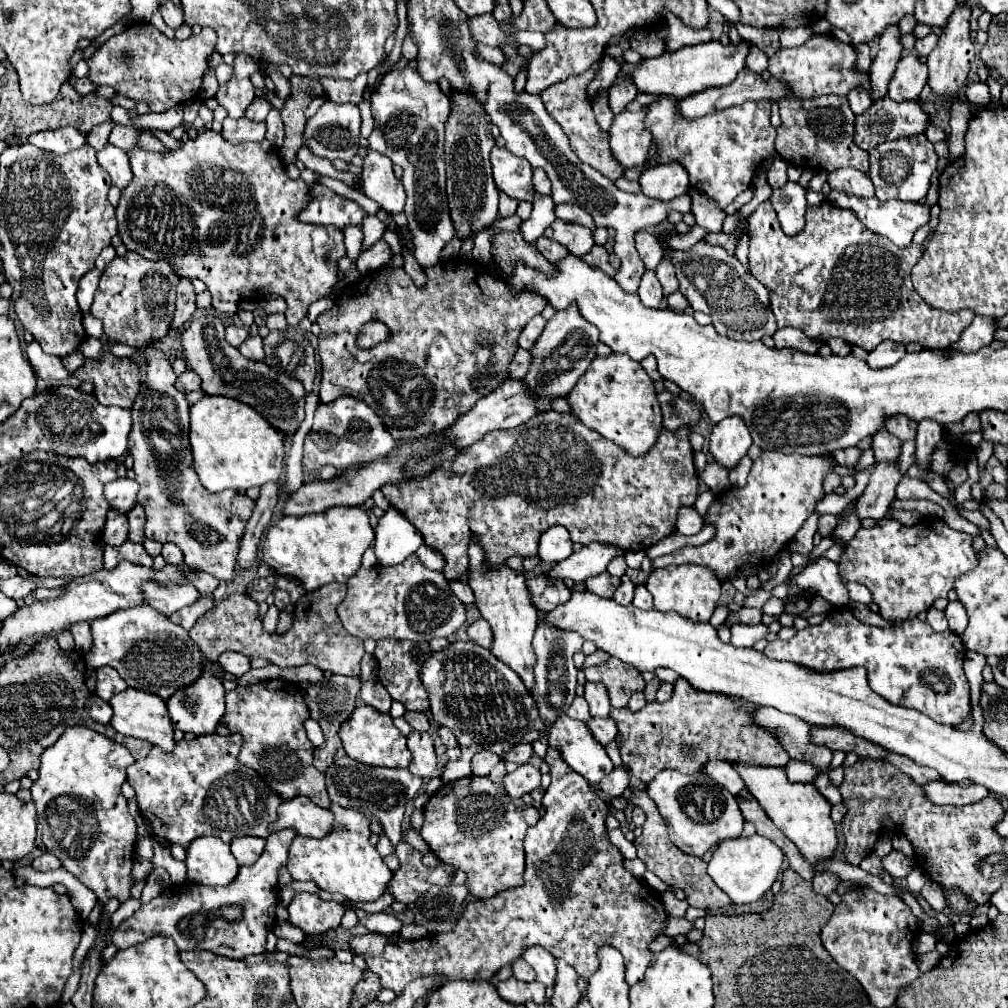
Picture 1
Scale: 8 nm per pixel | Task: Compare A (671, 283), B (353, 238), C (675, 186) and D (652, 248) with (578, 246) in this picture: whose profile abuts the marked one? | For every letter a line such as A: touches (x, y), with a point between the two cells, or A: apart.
A: apart
B: apart
C: apart
D: apart

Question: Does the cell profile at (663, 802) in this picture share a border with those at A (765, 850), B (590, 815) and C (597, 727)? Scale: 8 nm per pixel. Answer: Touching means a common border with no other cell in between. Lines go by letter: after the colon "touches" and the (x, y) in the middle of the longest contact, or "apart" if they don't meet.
A: touches (732, 837)
B: apart
C: apart

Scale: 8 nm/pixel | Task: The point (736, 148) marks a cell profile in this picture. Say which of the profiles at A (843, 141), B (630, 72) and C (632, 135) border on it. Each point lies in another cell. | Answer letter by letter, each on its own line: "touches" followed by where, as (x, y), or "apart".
A: touches (774, 141)
B: touches (669, 94)
C: touches (644, 126)

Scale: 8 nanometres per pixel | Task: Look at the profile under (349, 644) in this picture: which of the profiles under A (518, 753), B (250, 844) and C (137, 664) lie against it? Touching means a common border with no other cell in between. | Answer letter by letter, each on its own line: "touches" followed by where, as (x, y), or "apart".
A: apart
B: apart
C: touches (196, 644)

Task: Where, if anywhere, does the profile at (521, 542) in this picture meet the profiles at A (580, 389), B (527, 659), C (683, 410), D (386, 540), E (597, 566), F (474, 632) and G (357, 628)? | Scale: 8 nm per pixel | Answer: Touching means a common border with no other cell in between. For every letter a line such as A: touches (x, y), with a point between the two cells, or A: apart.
A: touches (612, 440)
B: touches (484, 552)
C: touches (678, 427)
D: touches (409, 521)
E: touches (607, 543)
F: apart
G: touches (445, 576)

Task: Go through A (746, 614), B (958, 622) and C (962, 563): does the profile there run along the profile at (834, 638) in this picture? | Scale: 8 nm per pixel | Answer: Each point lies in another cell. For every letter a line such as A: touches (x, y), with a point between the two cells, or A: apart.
A: apart
B: touches (953, 632)
C: touches (905, 620)

